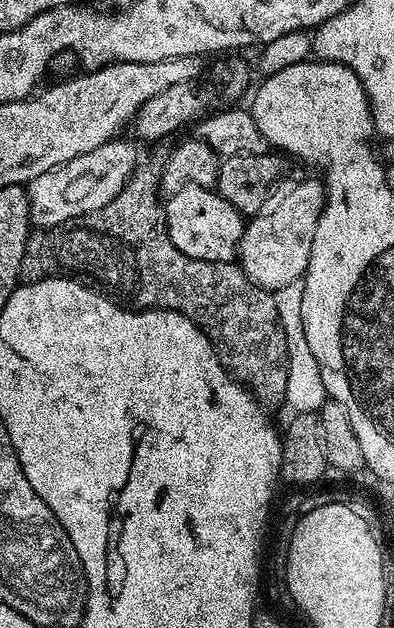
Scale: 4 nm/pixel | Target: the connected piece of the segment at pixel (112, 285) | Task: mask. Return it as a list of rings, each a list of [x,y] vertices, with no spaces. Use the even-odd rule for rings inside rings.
[[[161,160],[139,162],[132,171],[130,181],[120,191],[120,195],[116,195],[116,199],[108,203],[108,207],[100,207],[100,211],[92,211],[77,221],[69,221],[49,230],[46,238],[50,273],[56,277],[79,281],[81,285],[87,285],[109,297],[111,301],[135,311],[171,309],[184,315],[189,321],[196,323],[198,330],[212,343],[220,363],[230,372],[230,376],[246,386],[259,405],[274,411],[278,404],[281,406],[285,402],[288,383],[288,343],[280,327],[274,293],[249,281],[237,264],[192,259],[174,246],[166,233],[163,202],[158,202],[162,167]]]

